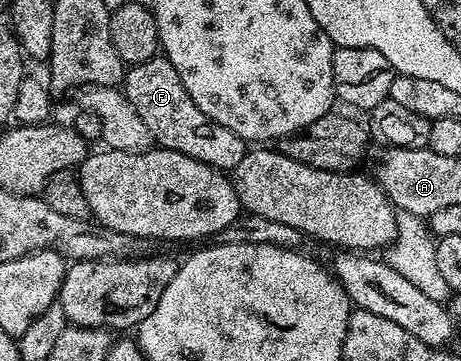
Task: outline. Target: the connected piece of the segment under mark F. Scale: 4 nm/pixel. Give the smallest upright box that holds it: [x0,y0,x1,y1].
[121,55,249,171]

